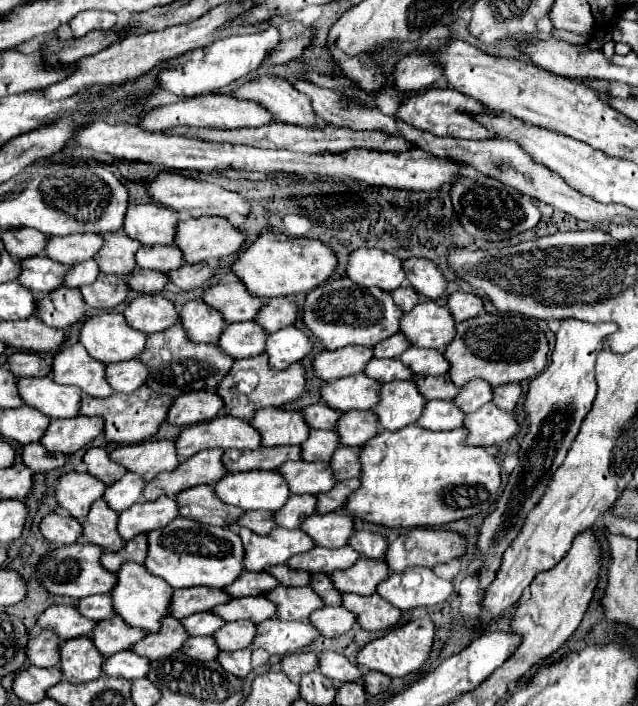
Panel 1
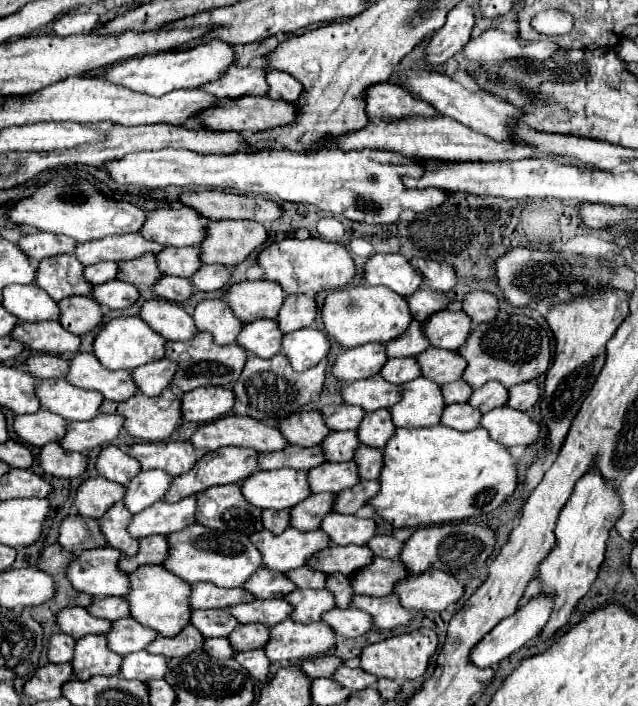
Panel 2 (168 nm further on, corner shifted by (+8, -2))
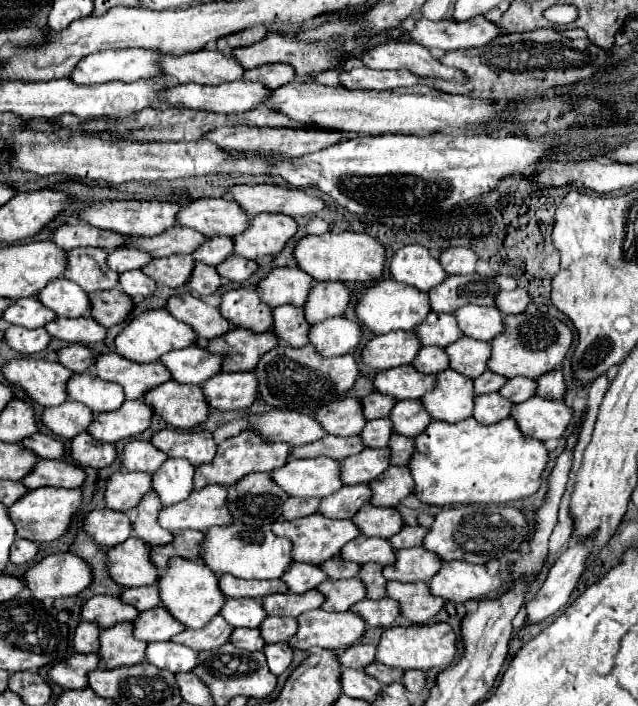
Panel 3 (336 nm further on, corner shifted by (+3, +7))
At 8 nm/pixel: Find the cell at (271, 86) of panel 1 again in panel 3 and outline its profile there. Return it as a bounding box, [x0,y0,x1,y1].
[161,50,243,84]

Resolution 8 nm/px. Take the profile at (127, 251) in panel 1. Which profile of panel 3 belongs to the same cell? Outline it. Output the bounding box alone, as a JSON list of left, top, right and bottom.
[143,256,195,288]

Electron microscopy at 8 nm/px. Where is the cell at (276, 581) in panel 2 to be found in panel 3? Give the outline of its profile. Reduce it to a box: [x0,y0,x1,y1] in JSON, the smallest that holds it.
[283,562,329,594]

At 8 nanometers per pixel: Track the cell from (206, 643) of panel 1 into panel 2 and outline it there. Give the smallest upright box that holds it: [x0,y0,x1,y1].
[204,637,234,659]

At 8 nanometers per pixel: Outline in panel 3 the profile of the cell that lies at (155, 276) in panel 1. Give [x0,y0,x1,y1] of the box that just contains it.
[189,262,221,296]

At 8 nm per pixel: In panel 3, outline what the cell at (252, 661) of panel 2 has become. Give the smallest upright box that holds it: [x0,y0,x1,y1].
[263,642,293,676]

